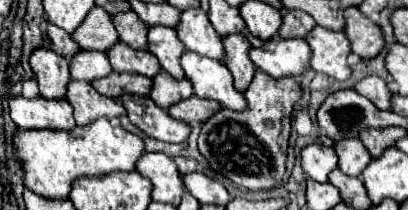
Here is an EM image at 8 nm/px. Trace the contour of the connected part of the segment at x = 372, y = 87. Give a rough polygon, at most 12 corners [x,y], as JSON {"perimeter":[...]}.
{"perimeter":[[364,77],[354,91],[378,109],[390,109],[390,91],[380,77]]}

